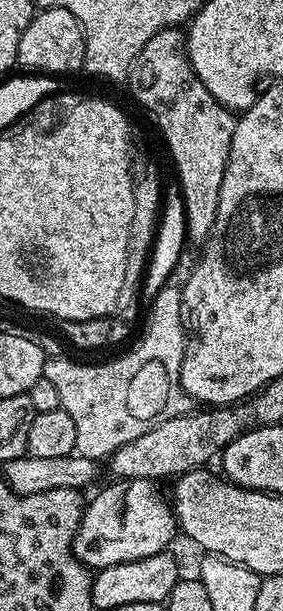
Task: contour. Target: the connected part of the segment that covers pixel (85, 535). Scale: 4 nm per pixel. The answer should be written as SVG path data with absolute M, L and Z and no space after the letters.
M153 479L110 481L91 503L89 500L85 504L72 548L75 557L85 567L101 569L167 550L176 536L176 520L173 506L158 487L161 486Z

